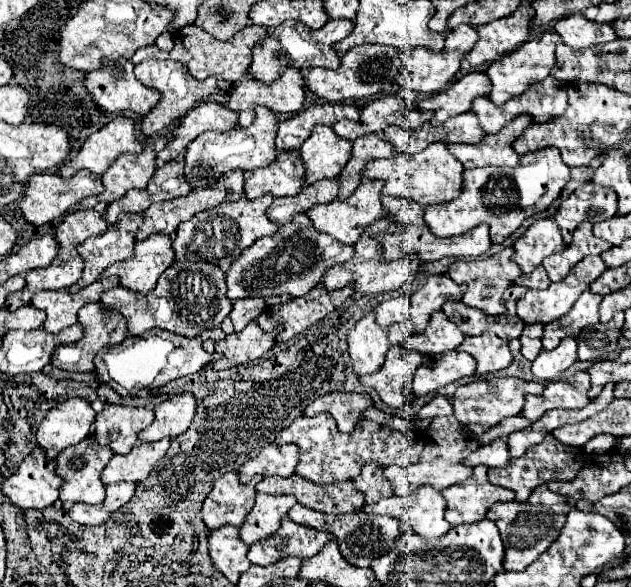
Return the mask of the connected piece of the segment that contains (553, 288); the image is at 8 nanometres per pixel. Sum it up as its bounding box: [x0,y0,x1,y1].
[518,259,600,323]

